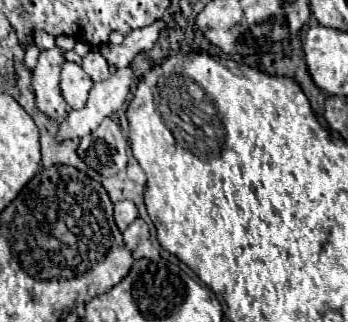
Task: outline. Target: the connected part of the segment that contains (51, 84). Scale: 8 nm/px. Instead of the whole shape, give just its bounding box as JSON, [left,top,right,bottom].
[31,47,67,121]

